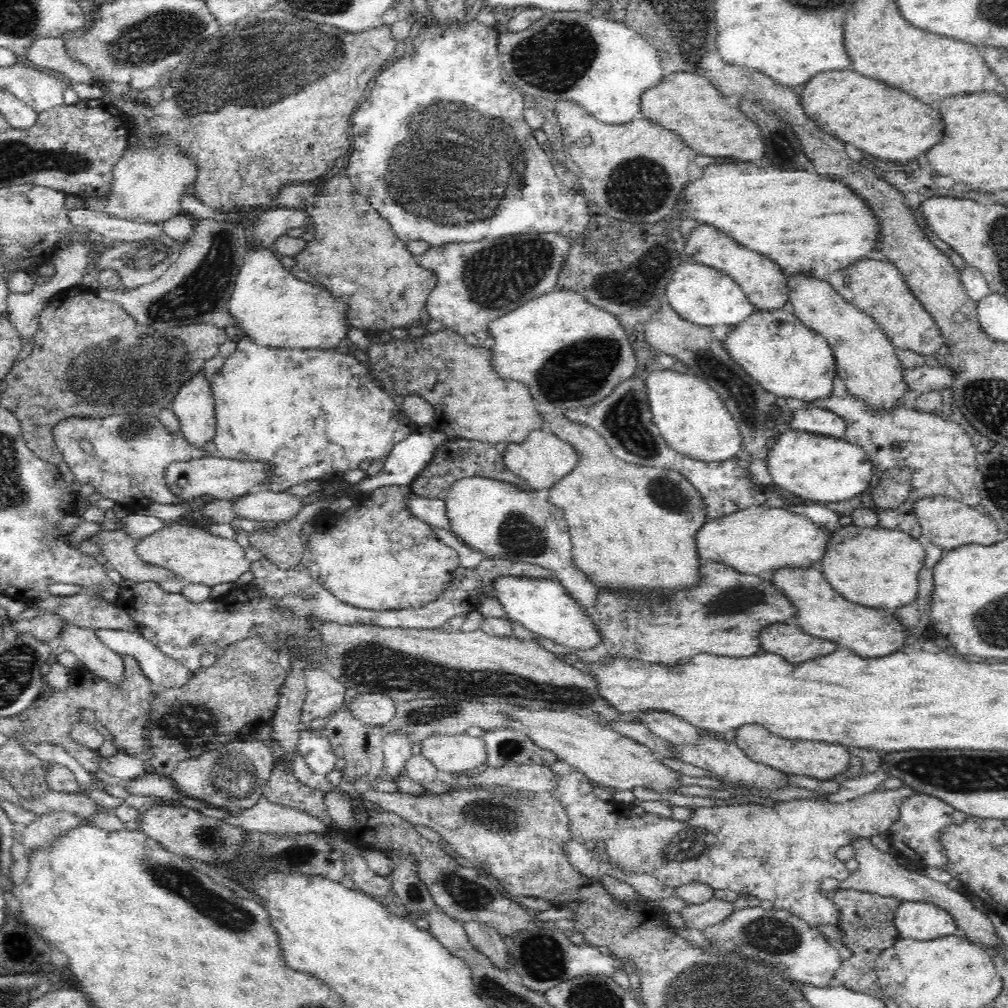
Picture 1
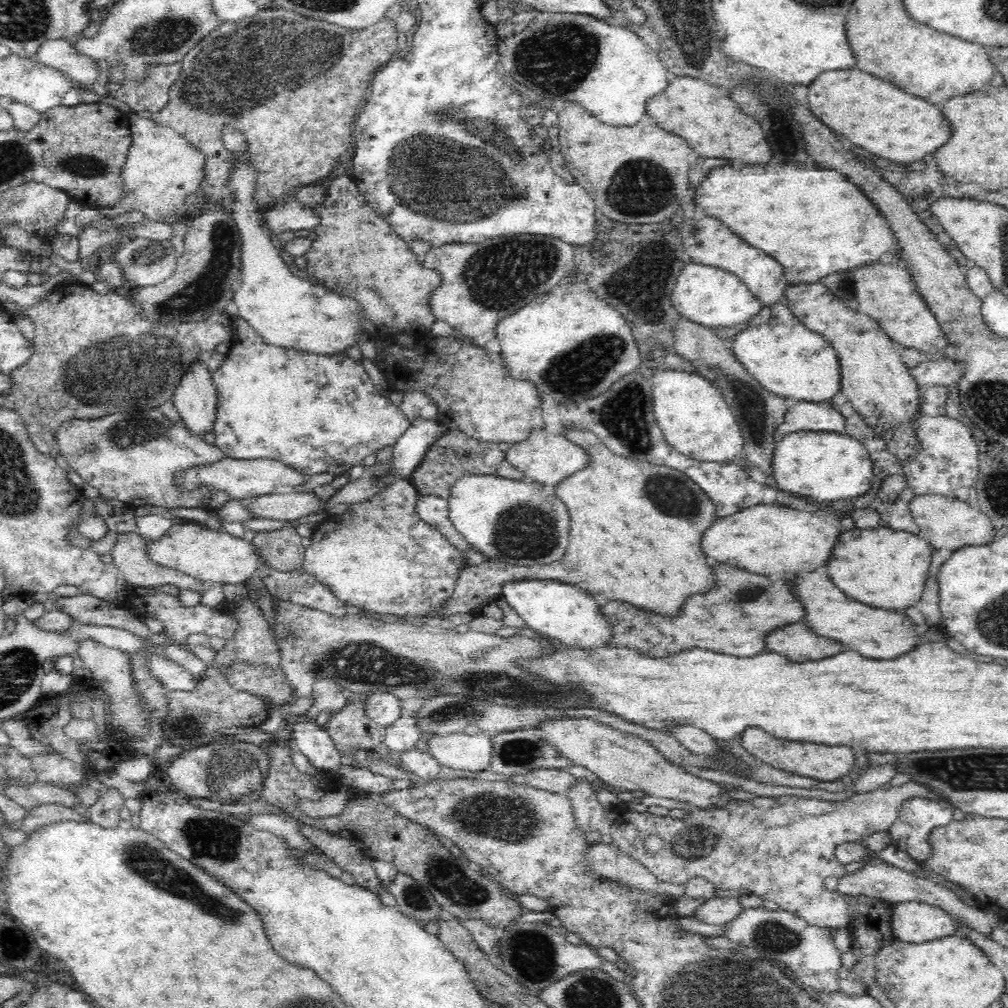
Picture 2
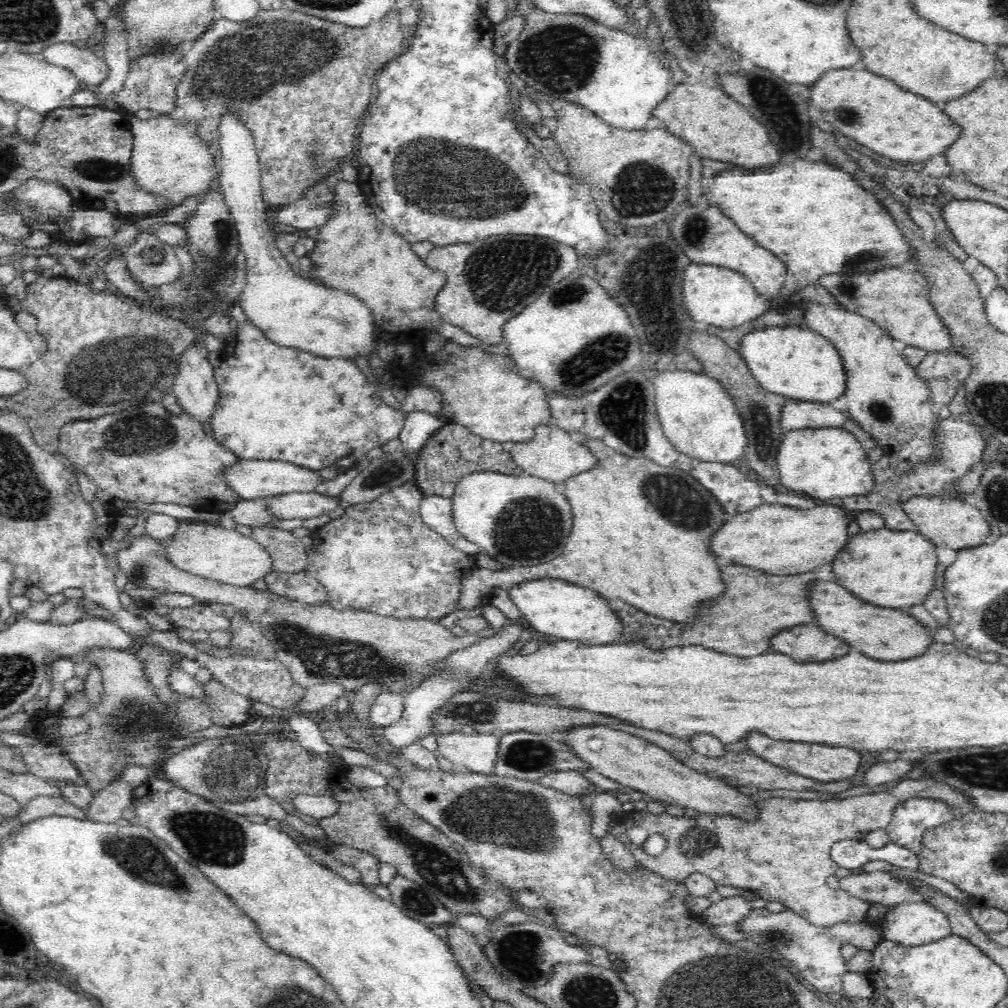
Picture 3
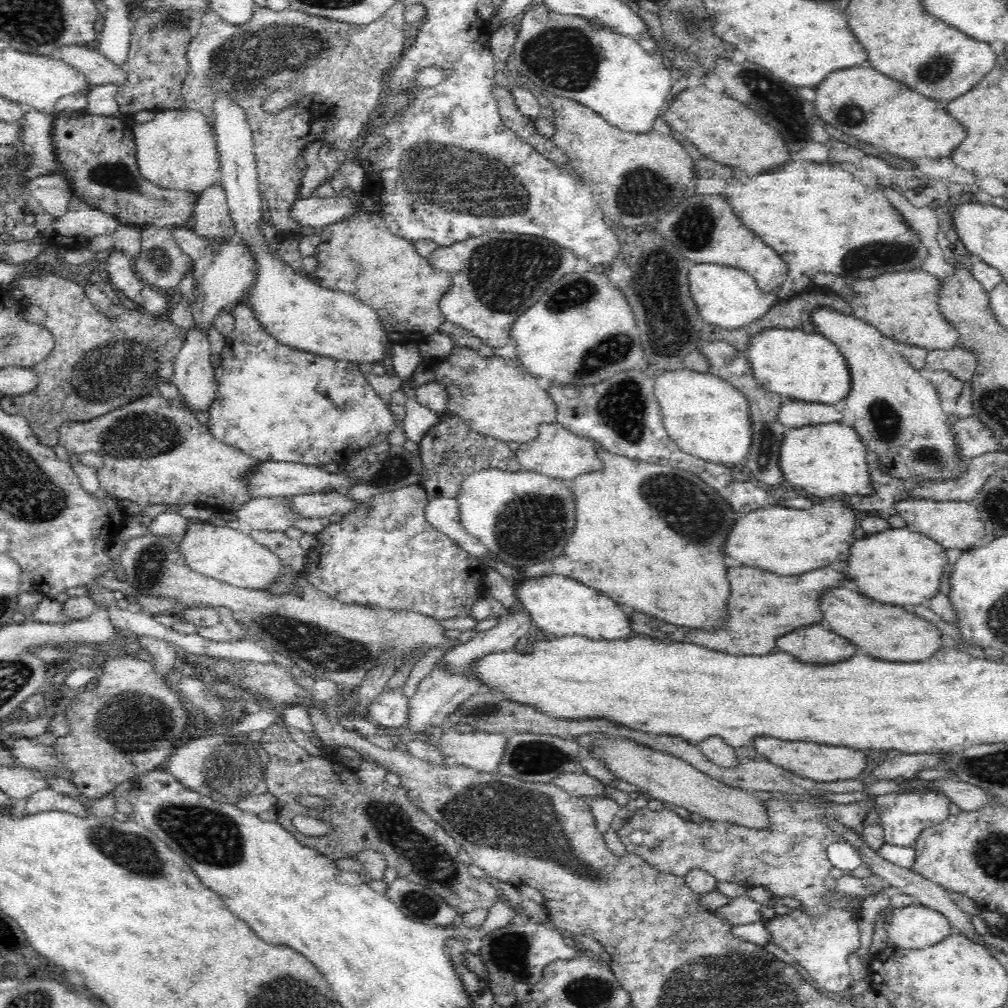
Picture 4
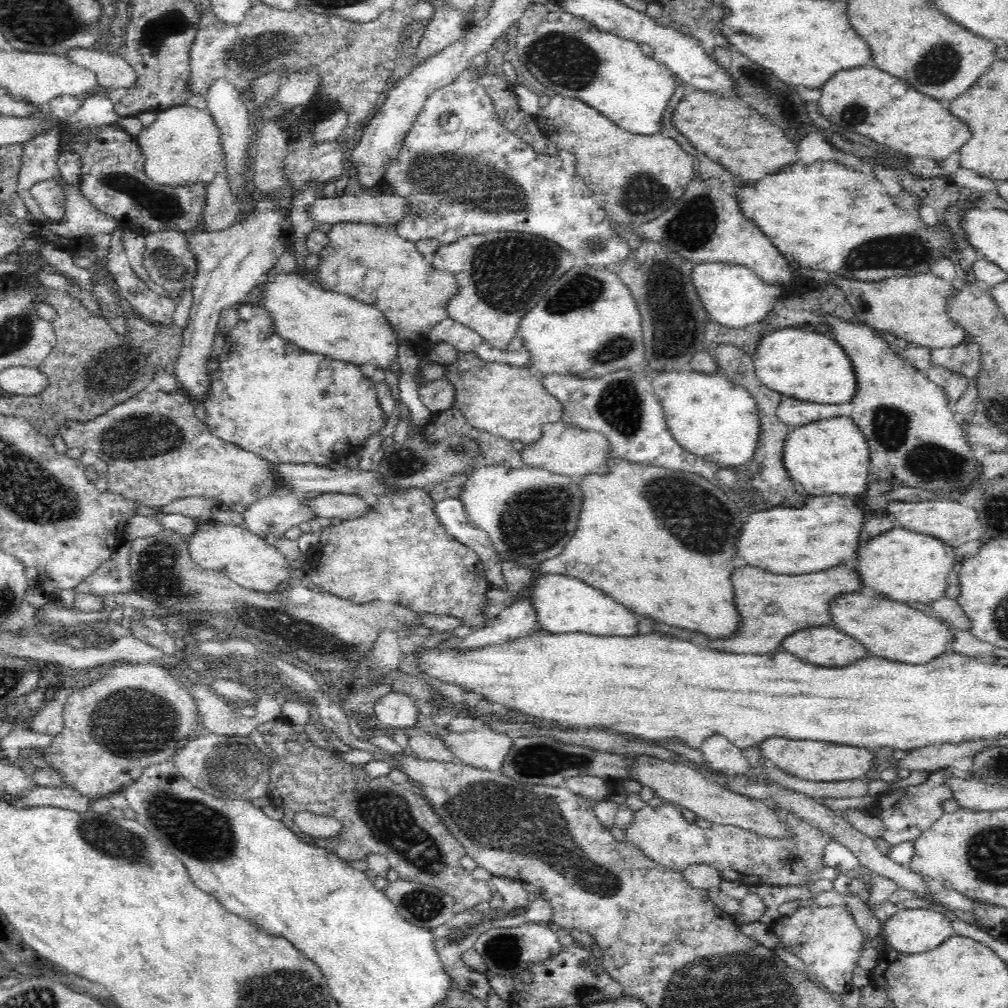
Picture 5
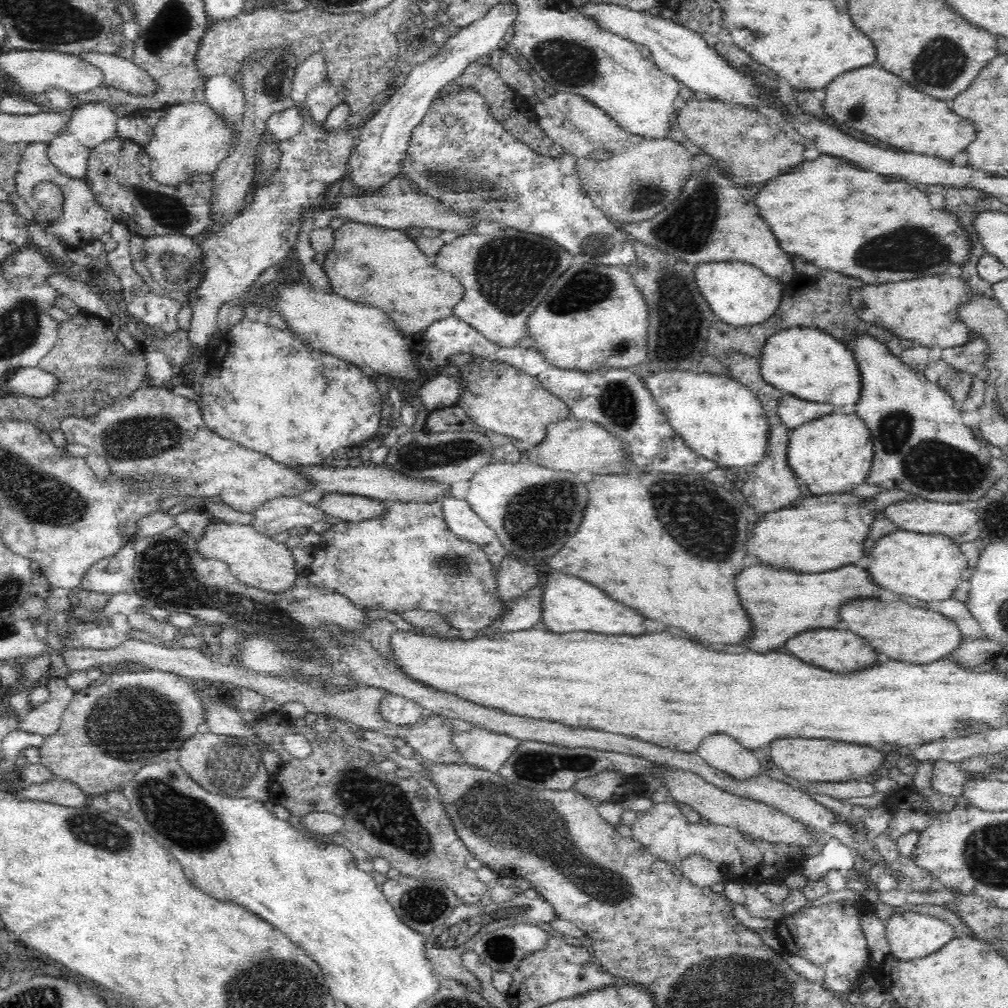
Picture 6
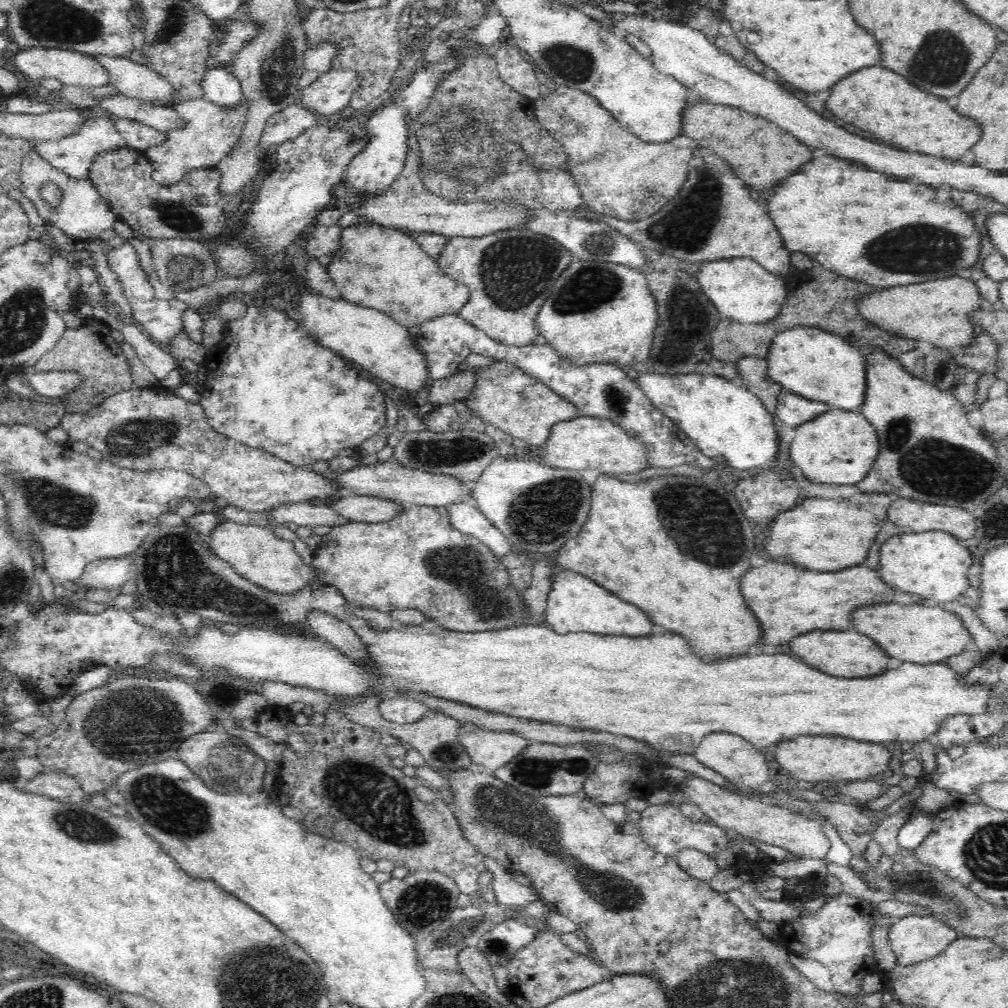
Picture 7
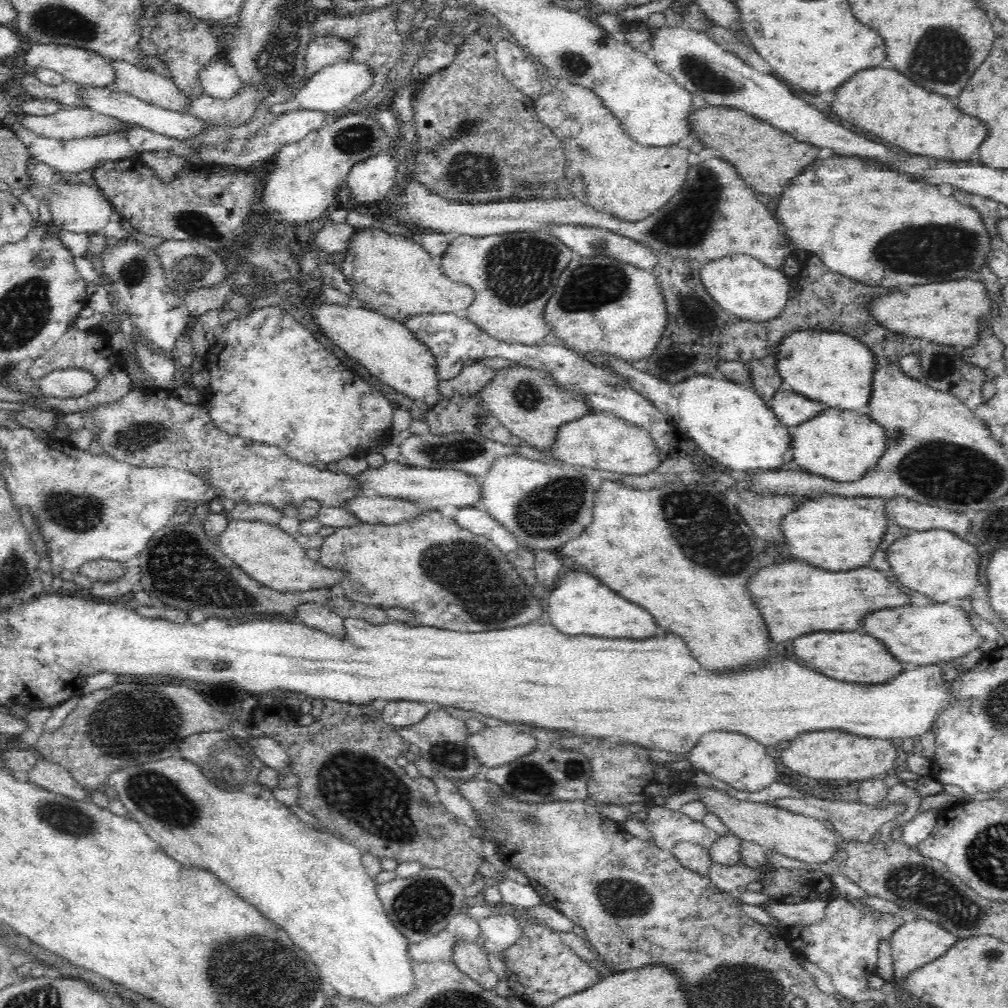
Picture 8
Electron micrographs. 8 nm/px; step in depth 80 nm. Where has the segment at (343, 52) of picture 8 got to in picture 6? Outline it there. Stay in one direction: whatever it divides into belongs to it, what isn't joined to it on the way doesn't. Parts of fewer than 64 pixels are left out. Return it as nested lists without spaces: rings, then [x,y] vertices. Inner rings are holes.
[[[324,51],[309,54],[298,66],[294,87],[292,92],[293,100],[297,103],[304,103],[308,90],[320,86],[326,79],[326,55]]]

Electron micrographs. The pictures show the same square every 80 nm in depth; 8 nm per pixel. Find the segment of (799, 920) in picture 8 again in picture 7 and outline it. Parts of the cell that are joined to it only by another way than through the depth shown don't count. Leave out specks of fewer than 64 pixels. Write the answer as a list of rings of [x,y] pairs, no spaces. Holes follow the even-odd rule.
[[[748,882],[744,886],[740,886],[740,892],[744,894],[745,898],[758,910],[761,918],[767,921],[776,923],[792,922],[810,914],[818,914],[820,908],[823,906],[823,897],[817,899],[810,899],[804,902],[802,906],[792,906],[792,904],[785,901],[770,901],[764,900],[759,894],[753,882]]]

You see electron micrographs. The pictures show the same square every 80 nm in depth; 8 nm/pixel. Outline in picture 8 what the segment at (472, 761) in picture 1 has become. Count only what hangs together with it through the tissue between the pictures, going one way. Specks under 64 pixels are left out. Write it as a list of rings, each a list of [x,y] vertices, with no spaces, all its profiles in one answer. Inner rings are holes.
[[[508,724],[486,726],[484,730],[470,734],[466,741],[488,768],[504,766],[538,748],[538,739],[534,735]]]

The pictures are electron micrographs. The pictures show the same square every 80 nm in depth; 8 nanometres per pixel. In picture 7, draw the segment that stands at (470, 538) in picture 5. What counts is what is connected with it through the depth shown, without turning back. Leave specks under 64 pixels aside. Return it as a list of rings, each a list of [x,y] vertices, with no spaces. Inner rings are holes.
[[[471,501],[462,504],[450,504],[447,510],[450,513],[450,522],[454,528],[488,544],[498,557],[503,557],[513,550],[510,539],[498,530],[498,527]]]

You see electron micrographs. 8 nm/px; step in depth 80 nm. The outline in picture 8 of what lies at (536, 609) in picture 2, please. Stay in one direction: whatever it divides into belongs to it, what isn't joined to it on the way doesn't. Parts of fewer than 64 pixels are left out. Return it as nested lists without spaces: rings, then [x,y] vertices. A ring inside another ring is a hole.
[[[574,570],[561,574],[558,586],[551,592],[547,614],[560,632],[569,636],[600,636],[600,638],[642,640],[656,637],[661,629],[646,608],[618,596],[600,580]]]

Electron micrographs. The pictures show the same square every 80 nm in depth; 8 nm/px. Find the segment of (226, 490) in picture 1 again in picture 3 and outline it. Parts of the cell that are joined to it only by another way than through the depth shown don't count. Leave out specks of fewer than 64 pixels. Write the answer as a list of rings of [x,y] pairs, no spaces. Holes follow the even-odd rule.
[[[241,459],[234,468],[224,472],[226,481],[238,491],[243,499],[268,499],[277,495],[292,494],[295,492],[314,492],[316,486],[327,480],[316,469],[310,469],[294,463],[278,460]]]

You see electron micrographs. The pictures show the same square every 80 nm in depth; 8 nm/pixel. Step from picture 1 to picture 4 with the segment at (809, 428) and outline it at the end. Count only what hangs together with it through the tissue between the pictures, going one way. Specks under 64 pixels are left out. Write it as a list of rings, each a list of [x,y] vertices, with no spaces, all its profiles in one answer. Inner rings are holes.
[[[791,397],[782,400],[779,416],[780,422],[790,429],[842,420],[842,412],[835,405],[809,403]]]

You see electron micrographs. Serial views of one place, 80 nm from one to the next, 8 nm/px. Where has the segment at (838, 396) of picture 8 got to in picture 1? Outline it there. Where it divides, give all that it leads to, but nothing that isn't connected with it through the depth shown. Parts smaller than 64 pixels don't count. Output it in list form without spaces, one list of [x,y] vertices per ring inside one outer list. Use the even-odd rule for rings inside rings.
[[[789,307],[757,310],[732,332],[728,331],[723,342],[730,356],[750,378],[758,380],[776,396],[812,402],[816,398],[828,398],[834,390],[837,364],[830,343],[802,324]]]

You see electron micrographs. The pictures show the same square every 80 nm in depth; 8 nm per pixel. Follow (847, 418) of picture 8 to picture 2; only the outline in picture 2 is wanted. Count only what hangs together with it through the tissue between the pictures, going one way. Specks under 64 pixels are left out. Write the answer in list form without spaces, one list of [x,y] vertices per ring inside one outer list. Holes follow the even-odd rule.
[[[832,431],[792,432],[774,452],[774,478],[780,489],[810,500],[833,502],[864,495],[875,477],[866,447],[853,436]]]

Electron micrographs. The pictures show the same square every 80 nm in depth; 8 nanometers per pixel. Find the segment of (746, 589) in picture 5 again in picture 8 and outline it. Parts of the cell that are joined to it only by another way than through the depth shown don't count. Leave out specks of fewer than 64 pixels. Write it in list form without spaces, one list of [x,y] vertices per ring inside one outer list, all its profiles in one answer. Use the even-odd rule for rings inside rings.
[[[786,562],[770,566],[758,572],[750,582],[750,590],[758,608],[762,610],[770,634],[776,642],[798,638],[802,634],[818,630],[854,632],[862,626],[862,620],[884,608],[901,608],[912,605],[912,598],[894,586],[883,573],[872,568],[856,568],[850,572],[830,572],[806,562]],[[802,618],[802,620],[788,620]]]

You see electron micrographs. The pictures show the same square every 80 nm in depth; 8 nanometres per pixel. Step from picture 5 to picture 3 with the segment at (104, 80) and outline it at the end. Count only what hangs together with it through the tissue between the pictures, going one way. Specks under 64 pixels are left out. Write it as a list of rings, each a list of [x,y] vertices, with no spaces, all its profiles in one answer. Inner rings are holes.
[[[72,43],[52,44],[40,56],[52,64],[70,69],[86,87],[103,84],[110,76],[110,67],[98,54],[88,48],[78,48]]]

